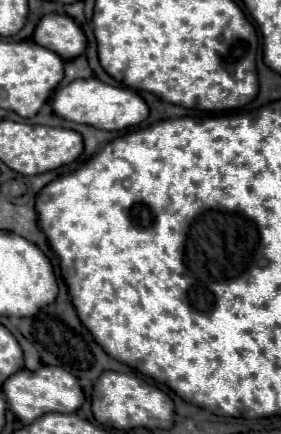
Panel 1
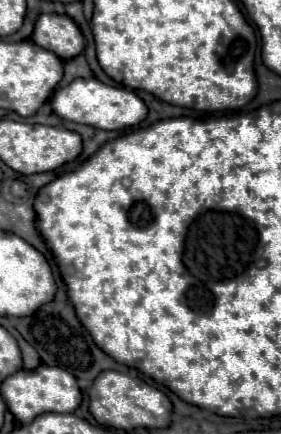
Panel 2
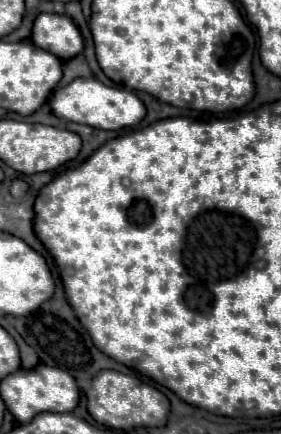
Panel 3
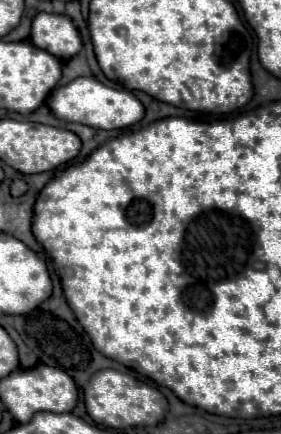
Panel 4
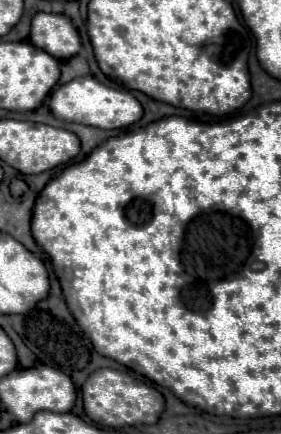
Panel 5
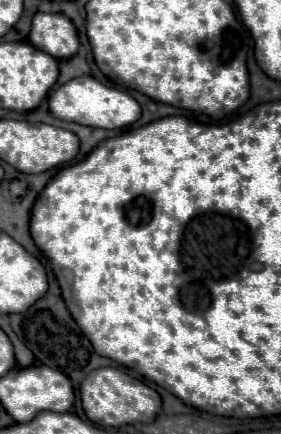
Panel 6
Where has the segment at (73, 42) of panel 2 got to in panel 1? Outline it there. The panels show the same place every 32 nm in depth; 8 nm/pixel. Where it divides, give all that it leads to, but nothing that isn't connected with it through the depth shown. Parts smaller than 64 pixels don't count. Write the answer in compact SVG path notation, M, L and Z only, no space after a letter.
M48 14L34 30L34 42L56 52L64 60L72 60L86 50L82 28L66 14Z

